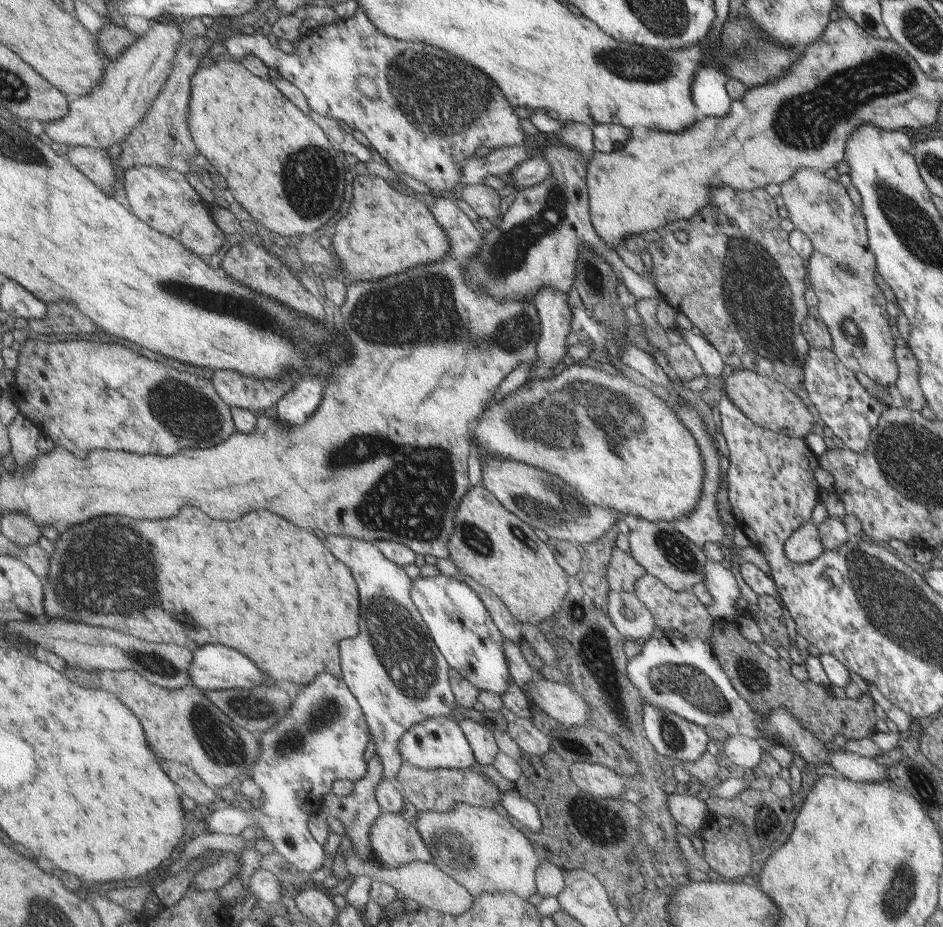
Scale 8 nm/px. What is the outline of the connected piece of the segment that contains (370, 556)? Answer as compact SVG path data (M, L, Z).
M337 536L329 538L327 544L331 552L339 556L339 560L347 560L347 564L351 564L355 580L359 580L359 600L363 600L363 616L359 616L359 624L363 624L363 628L359 628L359 636L355 640L345 640L347 648L340 650L343 652L342 679L358 698L360 708L367 717L367 724L371 724L372 754L381 761L383 777L394 781L402 762L396 749L400 736L407 732L412 724L434 716L447 717L454 712L456 702L448 681L450 666L434 645L419 611L412 600L409 600L409 578L401 567L389 562L373 544L359 542L355 538Z

